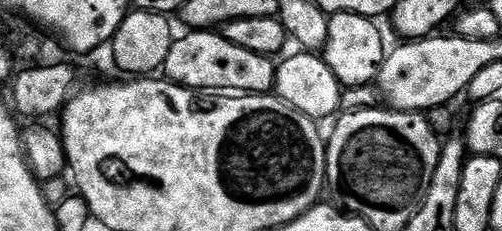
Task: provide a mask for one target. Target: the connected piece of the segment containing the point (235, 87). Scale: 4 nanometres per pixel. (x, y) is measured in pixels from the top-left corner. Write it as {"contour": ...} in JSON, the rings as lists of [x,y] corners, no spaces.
{"contour":[[[194,29],[186,34],[190,35],[175,38],[166,58],[164,75],[171,83],[207,93],[264,95],[274,91],[276,63],[271,56],[240,49],[240,45],[232,45],[232,41],[210,29]]]}

